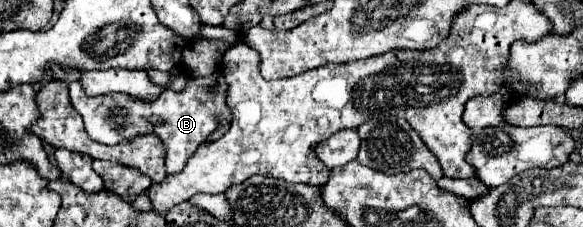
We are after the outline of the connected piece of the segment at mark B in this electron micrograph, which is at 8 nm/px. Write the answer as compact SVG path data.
M216 68L214 74L202 76L202 78L190 78L186 84L186 90L174 92L174 90L164 90L156 100L140 100L140 98L130 98L128 94L114 92L114 94L104 94L104 96L86 96L82 86L78 82L70 84L70 102L74 110L84 118L86 132L92 140L114 146L122 140L130 140L136 136L146 136L154 134L162 140L164 150L166 150L166 172L168 174L178 174L186 160L196 152L196 148L216 130L220 128L220 120L230 122L232 114L230 108L226 106L226 78L222 68Z

